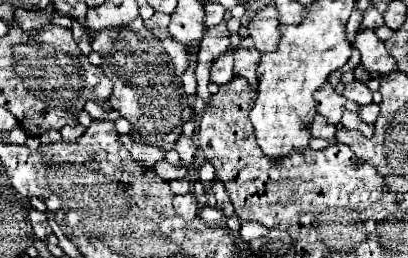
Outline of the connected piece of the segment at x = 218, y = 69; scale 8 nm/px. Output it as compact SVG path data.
M222 54L220 58L216 58L210 66L210 80L214 84L226 84L230 82L230 78L234 78L234 72L232 72L232 54Z

